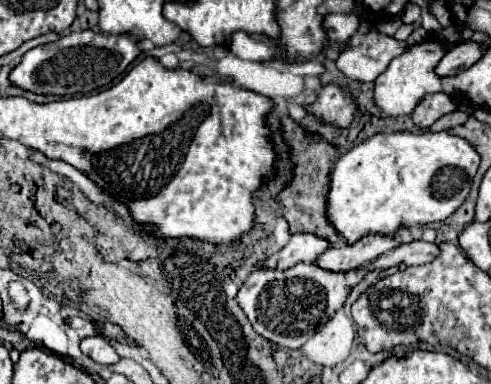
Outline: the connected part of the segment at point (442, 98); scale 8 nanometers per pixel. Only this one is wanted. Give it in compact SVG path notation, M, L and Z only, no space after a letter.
M437 92L437 94L429 94L425 96L425 100L421 100L421 104L417 104L417 108L411 112L411 120L417 128L429 128L435 120L439 120L441 116L453 112L455 108L455 100L449 94Z

